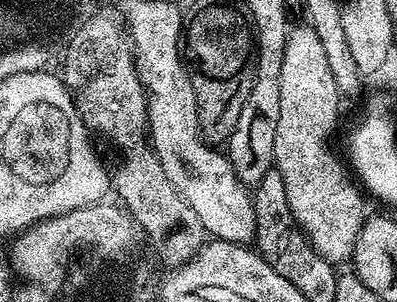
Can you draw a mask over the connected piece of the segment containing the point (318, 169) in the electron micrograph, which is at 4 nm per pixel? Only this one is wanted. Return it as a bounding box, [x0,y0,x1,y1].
[272,24,367,263]

